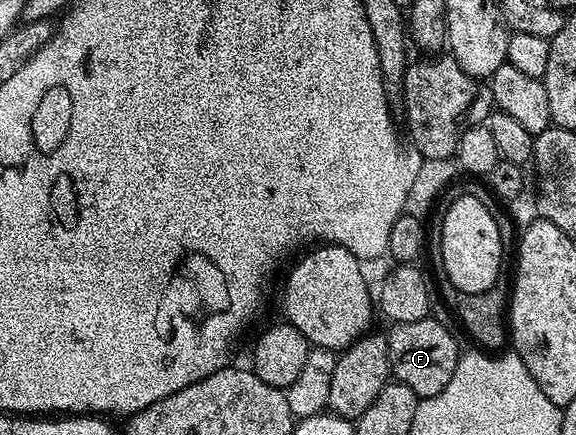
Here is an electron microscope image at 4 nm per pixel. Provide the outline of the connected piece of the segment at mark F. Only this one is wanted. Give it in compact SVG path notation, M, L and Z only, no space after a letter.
M429 316L416 323L400 323L391 328L391 333L385 334L393 380L409 387L419 399L436 395L448 387L448 379L452 379L452 371L456 371L460 356L457 339L434 320L433 316Z

